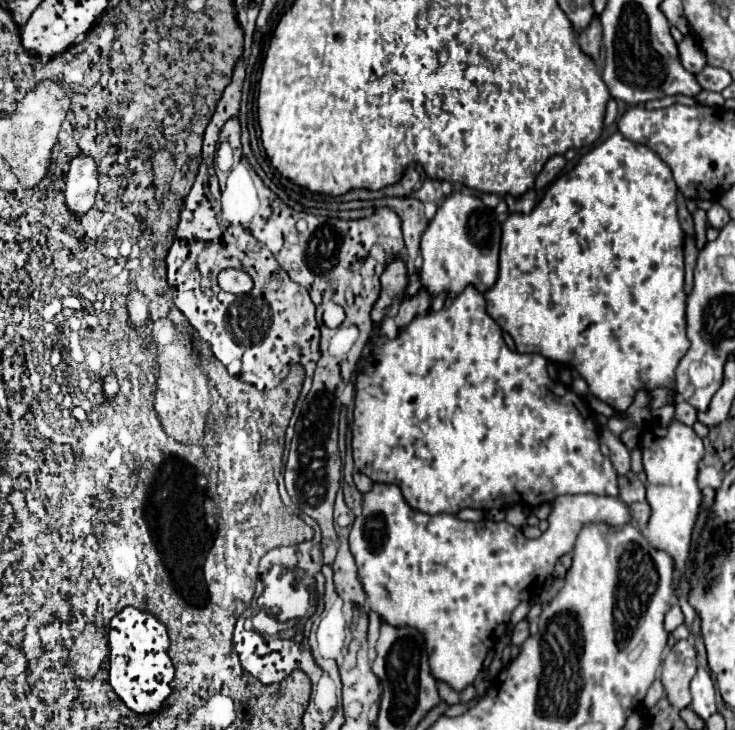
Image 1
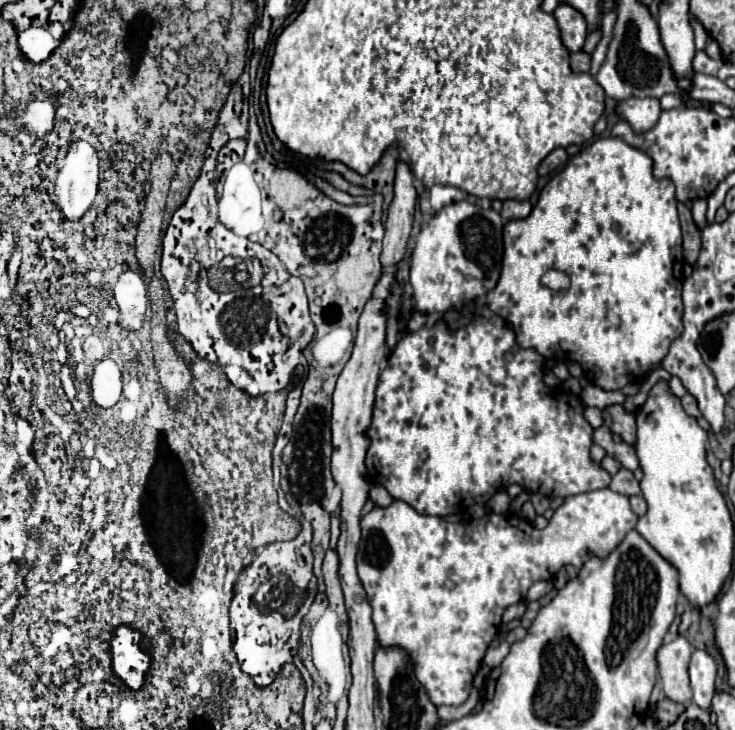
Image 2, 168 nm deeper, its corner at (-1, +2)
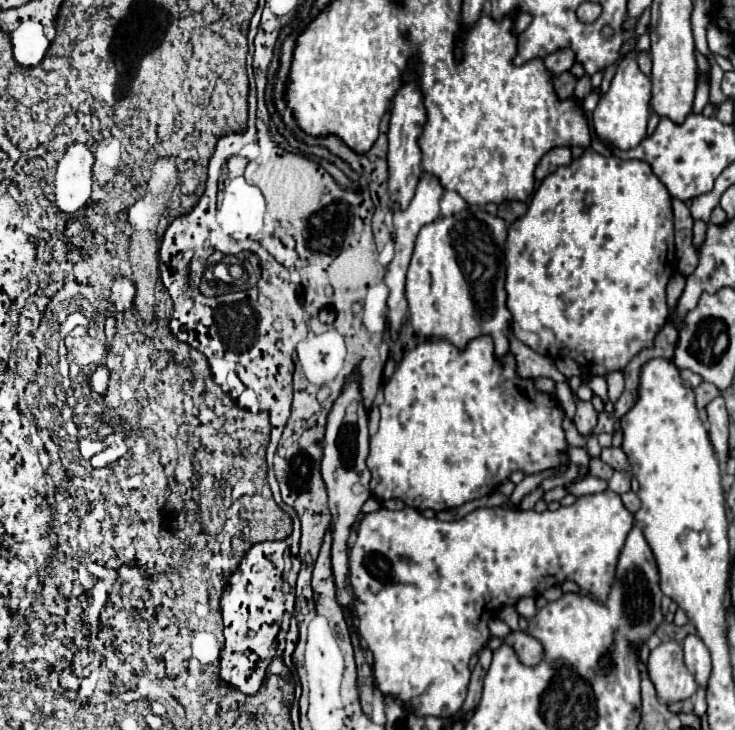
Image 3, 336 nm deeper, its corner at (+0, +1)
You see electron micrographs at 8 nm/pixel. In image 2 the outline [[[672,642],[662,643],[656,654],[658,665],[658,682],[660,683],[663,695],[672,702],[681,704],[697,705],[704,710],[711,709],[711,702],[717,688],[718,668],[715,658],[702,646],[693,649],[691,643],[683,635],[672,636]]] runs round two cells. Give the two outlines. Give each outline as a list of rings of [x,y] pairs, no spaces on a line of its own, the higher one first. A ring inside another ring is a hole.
[[[678,634],[671,639],[674,640],[670,644],[665,641],[657,650],[658,682],[669,700],[691,704],[693,690],[689,680],[689,662],[693,647],[683,635]]]
[[[702,646],[693,649],[689,662],[689,680],[693,697],[691,703],[704,710],[711,709],[711,702],[717,688],[718,668],[715,658]]]

